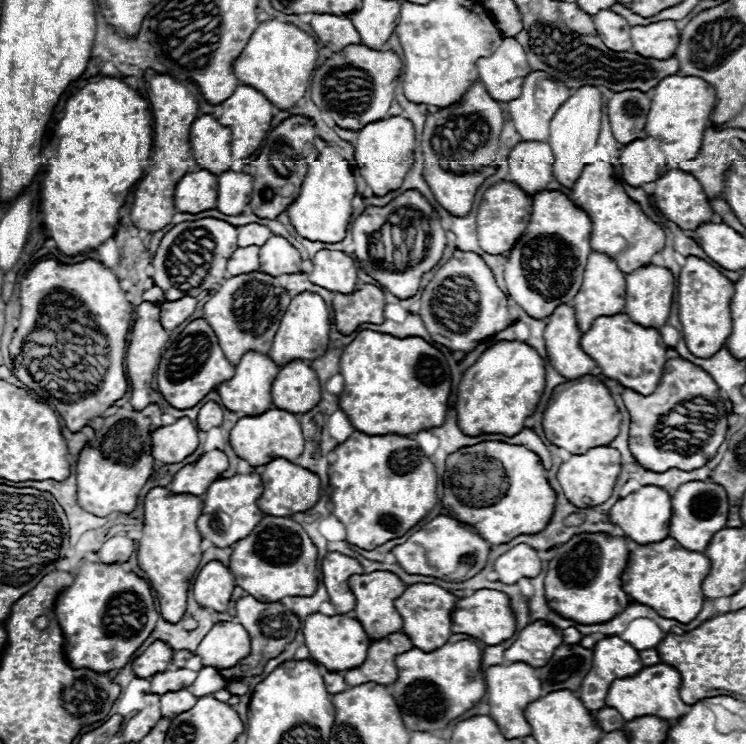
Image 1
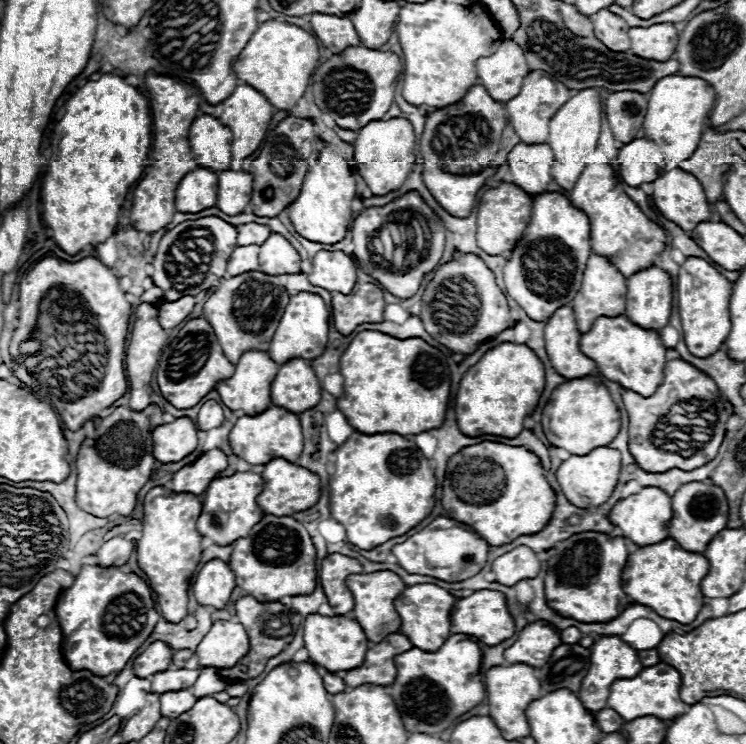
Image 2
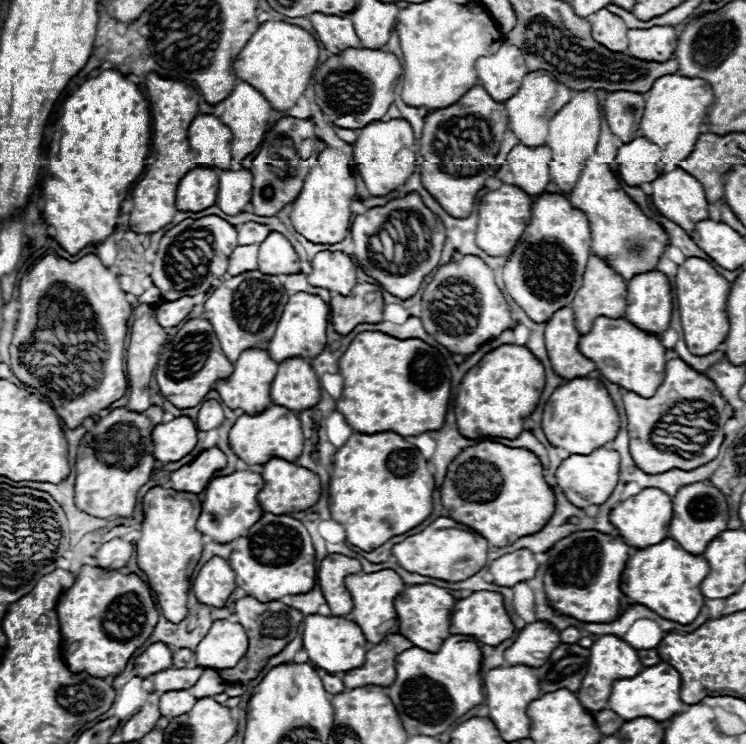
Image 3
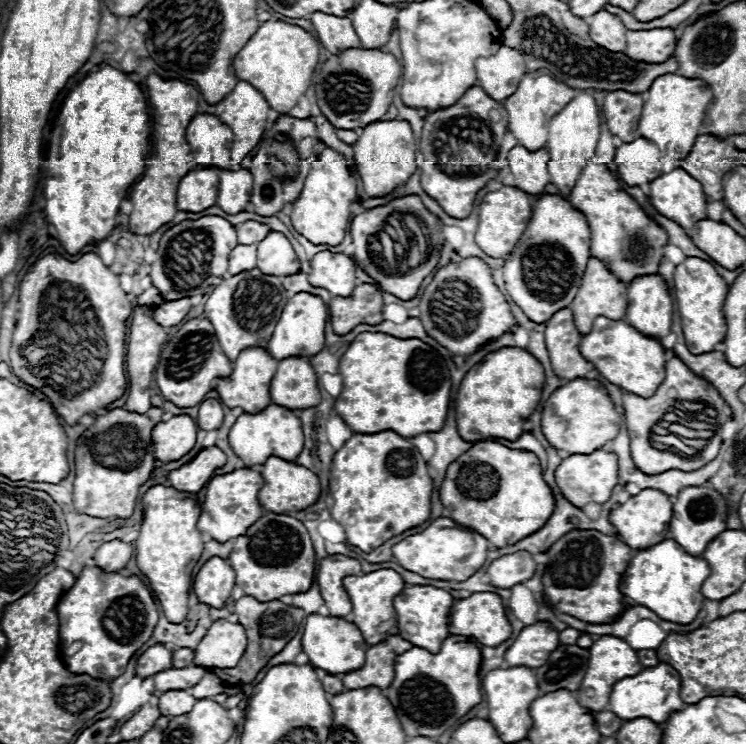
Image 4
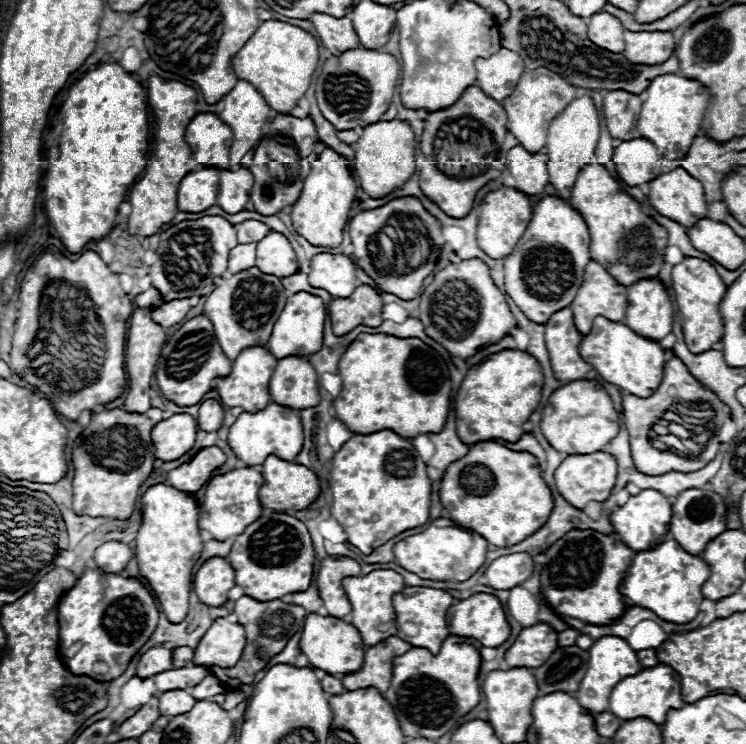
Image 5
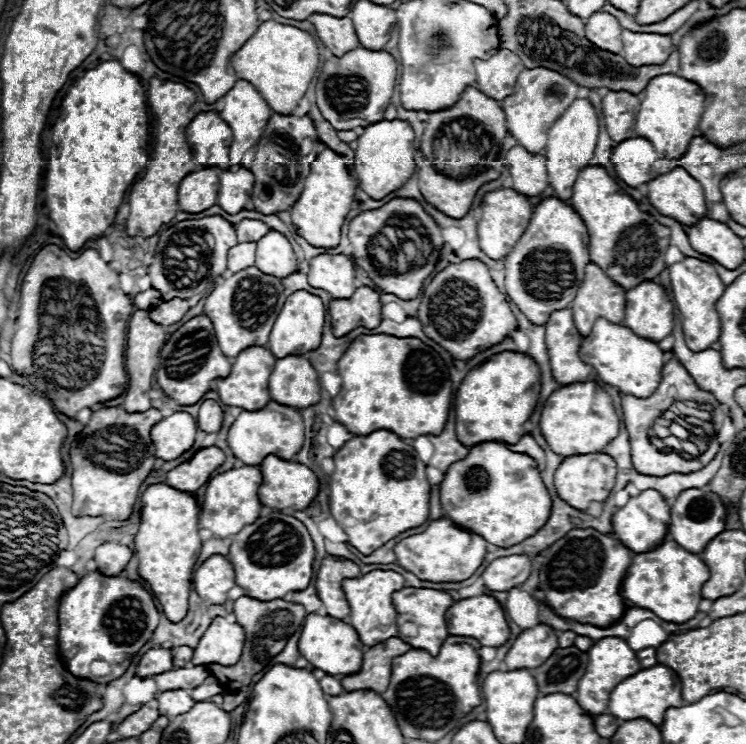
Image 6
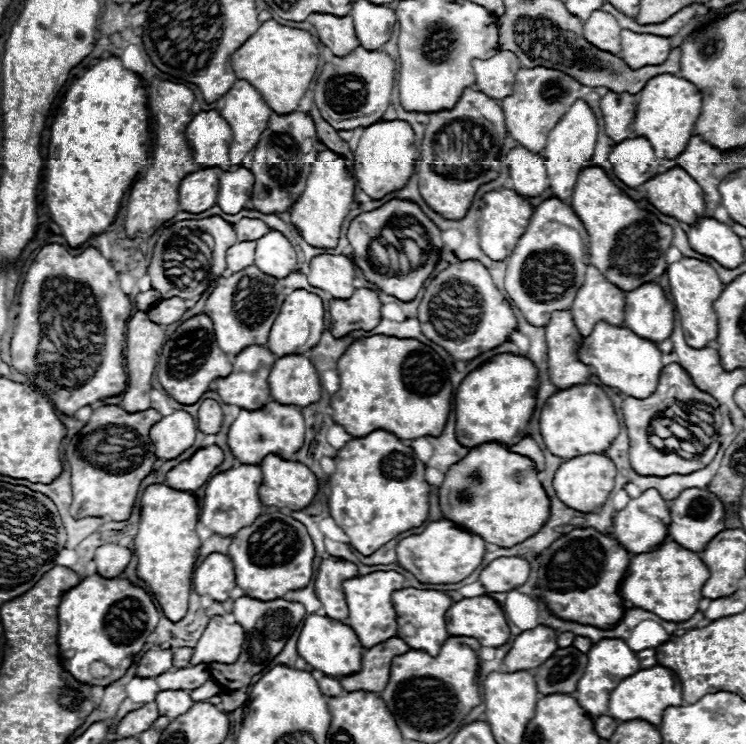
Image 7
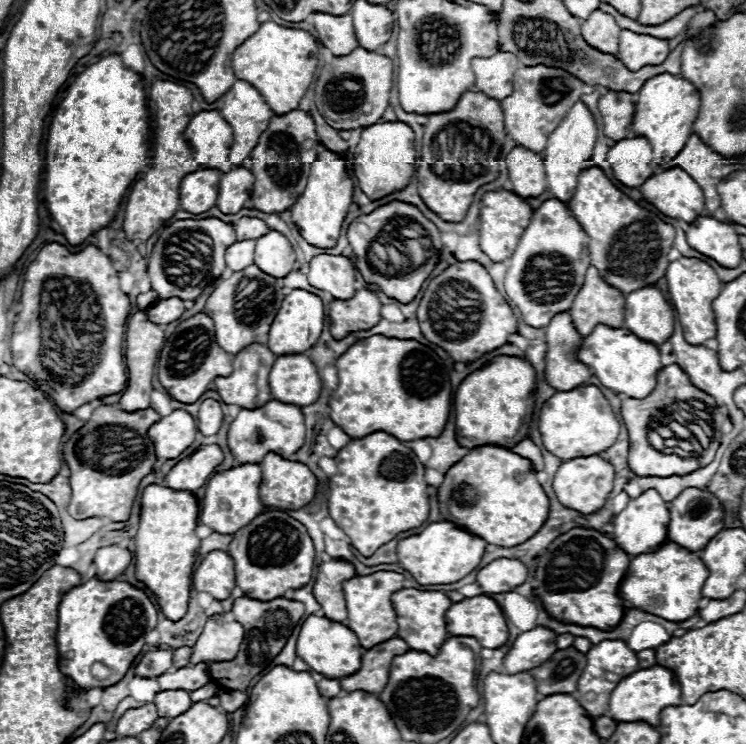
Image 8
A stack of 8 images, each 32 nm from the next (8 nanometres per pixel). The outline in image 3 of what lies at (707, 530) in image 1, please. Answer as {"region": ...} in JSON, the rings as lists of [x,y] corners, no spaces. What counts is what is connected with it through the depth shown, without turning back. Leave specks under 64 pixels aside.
{"region":[[[702,482],[682,486],[676,496],[672,496],[672,520],[668,528],[668,536],[674,538],[684,550],[690,550],[692,554],[702,554],[710,540],[714,540],[722,530],[726,530],[728,522],[728,504],[724,494],[714,488],[706,486]]]}

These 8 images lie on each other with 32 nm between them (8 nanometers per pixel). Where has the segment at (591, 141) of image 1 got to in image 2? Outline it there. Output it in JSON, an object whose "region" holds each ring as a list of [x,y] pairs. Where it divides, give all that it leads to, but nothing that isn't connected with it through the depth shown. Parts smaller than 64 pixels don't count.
{"region":[[[582,88],[574,94],[550,120],[550,136],[548,144],[554,154],[552,162],[552,178],[566,190],[574,188],[574,182],[584,170],[584,158],[596,148],[600,134],[600,118],[602,118],[602,100],[596,88]]]}

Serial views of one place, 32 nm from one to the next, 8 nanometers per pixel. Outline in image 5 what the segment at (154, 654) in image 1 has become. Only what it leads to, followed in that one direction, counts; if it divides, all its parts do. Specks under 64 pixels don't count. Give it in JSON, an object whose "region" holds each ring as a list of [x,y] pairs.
{"region":[[[154,646],[140,656],[136,676],[150,678],[150,676],[158,674],[158,670],[170,670],[170,666],[172,666],[172,650],[166,650],[162,646]]]}

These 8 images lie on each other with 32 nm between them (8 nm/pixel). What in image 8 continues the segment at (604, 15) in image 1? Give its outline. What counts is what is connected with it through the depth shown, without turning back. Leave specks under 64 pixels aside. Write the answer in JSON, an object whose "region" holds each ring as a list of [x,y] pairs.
{"region":[[[594,10],[594,14],[582,22],[582,38],[586,38],[586,42],[590,42],[596,50],[606,50],[606,54],[614,56],[618,54],[620,30],[622,28],[616,20],[602,10]]]}

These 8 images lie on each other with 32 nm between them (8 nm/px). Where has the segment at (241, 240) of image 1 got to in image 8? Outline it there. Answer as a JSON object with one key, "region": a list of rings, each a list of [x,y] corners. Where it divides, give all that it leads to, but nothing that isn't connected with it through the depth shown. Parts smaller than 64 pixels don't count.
{"region":[[[240,218],[232,226],[234,226],[234,232],[236,232],[238,240],[246,240],[246,238],[254,238],[256,240],[262,234],[270,232],[270,228],[262,220],[258,220],[258,218]]]}

